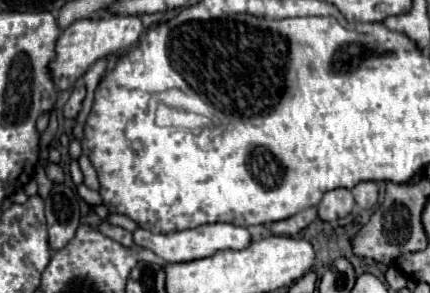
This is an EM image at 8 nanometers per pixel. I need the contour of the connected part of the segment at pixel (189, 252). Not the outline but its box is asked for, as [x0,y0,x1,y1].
[133,223,251,263]

